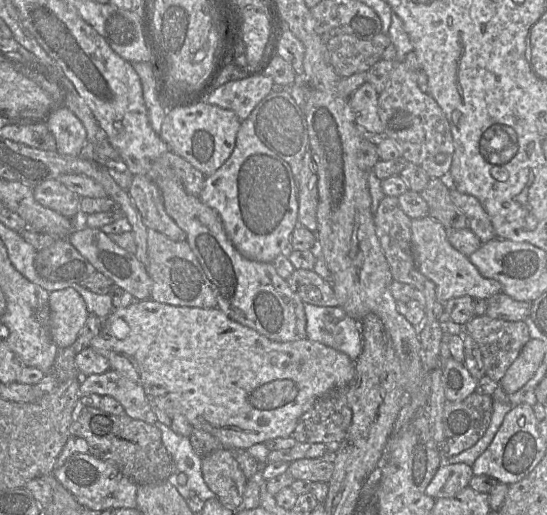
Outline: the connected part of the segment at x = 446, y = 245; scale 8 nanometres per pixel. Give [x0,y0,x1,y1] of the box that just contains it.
[411,216,503,304]

